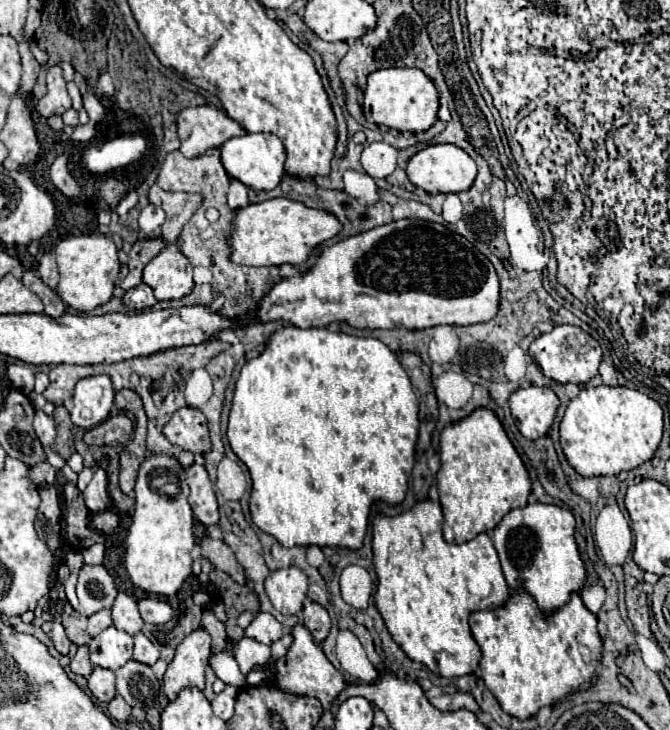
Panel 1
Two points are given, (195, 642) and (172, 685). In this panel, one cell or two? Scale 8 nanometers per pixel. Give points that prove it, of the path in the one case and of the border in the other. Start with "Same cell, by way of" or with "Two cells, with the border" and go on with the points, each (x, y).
Same cell, by way of (176, 685)

